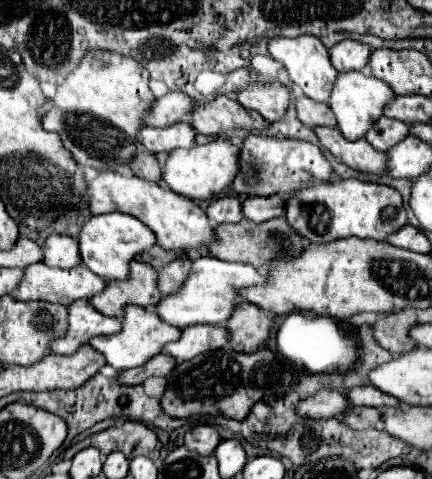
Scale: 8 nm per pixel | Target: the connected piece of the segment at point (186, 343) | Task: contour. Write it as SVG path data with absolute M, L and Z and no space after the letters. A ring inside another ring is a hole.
M190 325L182 331L182 337L164 347L164 353L172 355L178 363L190 361L200 353L222 349L228 345L228 329L224 325Z

